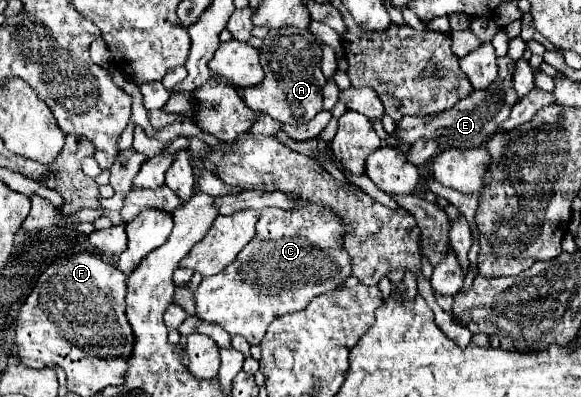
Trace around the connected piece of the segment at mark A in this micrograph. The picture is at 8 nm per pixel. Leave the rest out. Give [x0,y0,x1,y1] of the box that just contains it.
[244,27,326,125]

